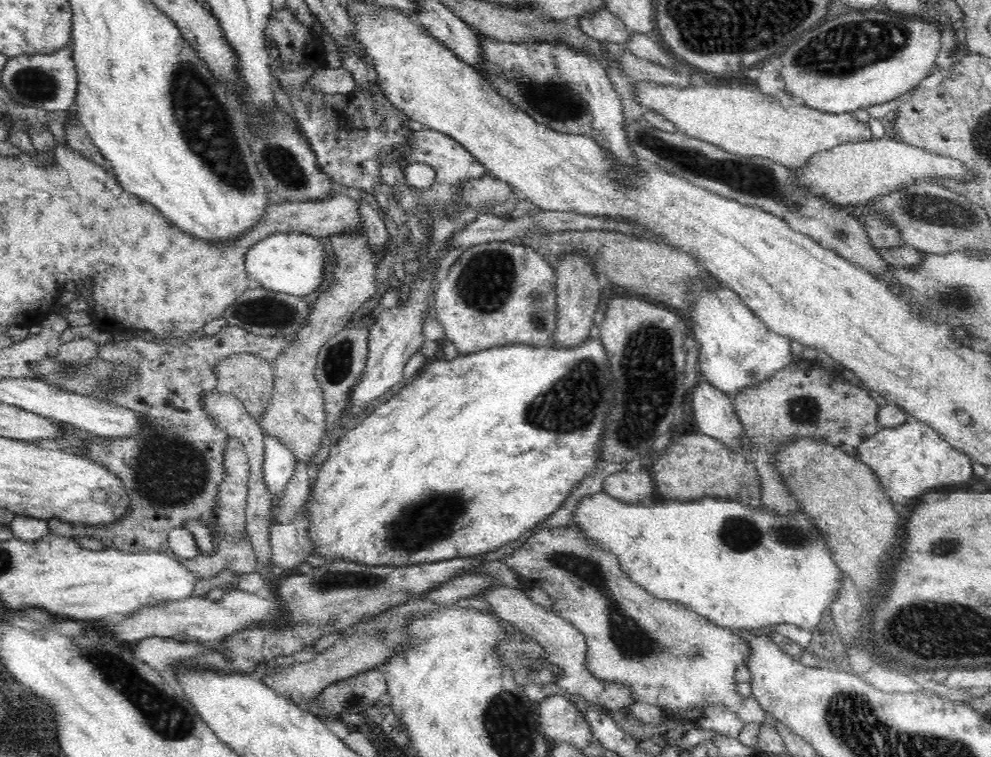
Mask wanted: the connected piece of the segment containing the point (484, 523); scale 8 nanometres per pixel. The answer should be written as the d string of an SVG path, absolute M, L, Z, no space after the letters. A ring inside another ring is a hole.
M590 336L585 344L576 349L562 349L554 344L543 348L514 344L458 354L454 360L431 362L410 383L401 385L398 394L380 404L360 424L345 432L319 466L313 476L313 488L306 503L309 520L307 536L314 547L311 554L330 561L343 560L367 566L413 566L484 555L541 527L542 522L560 508L572 488L590 476L596 462L601 460L600 436L604 430L604 414L608 414L612 406L614 390L608 362L600 338Z

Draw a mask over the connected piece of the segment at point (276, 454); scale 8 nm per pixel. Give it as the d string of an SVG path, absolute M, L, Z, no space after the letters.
M264 432L265 457L263 460L264 482L271 496L280 495L294 474L297 458L275 436Z

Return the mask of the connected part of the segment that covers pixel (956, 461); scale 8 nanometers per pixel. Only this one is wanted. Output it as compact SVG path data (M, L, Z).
M899 406L879 407L877 423L882 429L862 441L856 455L874 471L886 496L894 504L906 506L917 502L922 494L942 490L944 486L964 484L972 478L973 461L967 454L950 446L930 425L911 418Z

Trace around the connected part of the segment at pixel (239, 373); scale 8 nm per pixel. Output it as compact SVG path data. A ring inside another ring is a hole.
M232 354L216 364L217 389L242 401L248 414L259 421L273 389L273 366L255 354Z

